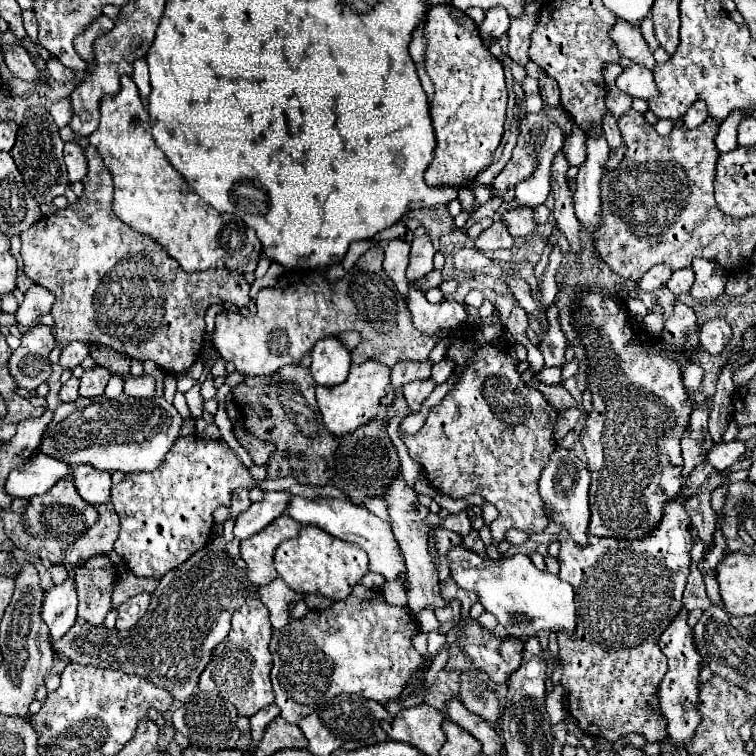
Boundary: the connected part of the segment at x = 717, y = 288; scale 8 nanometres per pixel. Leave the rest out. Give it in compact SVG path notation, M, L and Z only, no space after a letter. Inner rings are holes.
M696 258L692 266L696 274L694 286L690 290L692 298L716 300L724 292L724 284L726 284L726 272L722 270L722 266L712 260L704 260L704 258Z

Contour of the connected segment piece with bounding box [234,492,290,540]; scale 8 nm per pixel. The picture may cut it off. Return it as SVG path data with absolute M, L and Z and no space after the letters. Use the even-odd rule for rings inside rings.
M268 492L260 502L254 502L246 512L236 518L234 538L244 540L264 530L270 522L284 514L286 500L290 500L288 492Z

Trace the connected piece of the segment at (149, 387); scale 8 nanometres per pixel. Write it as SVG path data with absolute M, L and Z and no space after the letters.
M148 374L144 376L130 376L124 380L124 394L128 396L138 396L138 398L150 398L156 396L156 380Z

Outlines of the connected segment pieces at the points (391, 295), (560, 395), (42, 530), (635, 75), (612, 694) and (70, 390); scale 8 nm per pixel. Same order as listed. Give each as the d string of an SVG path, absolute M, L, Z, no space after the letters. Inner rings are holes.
M380 246L370 248L358 258L356 266L340 278L326 276L320 268L312 268L300 276L296 270L286 272L274 288L256 294L256 308L258 312L254 316L220 312L212 334L212 344L220 356L226 362L234 362L236 370L244 376L264 376L290 362L296 364L320 338L348 330L358 330L362 334L362 342L352 350L353 364L370 358L386 366L394 366L398 360L424 362L436 346L434 336L424 336L410 324L410 312L382 268Z
M526 372L524 376L522 376L522 380L526 382L526 384L530 384L530 386L534 386L534 388L538 388L544 396L546 396L546 400L553 407L556 408L559 412L567 410L575 406L575 399L571 396L571 394L564 388L564 386L557 385L548 385L542 384L542 382L538 382L530 372Z
M60 480L50 492L42 496L34 496L24 512L26 520L26 532L32 536L40 538L56 538L56 540L76 540L86 532L96 520L98 520L98 510L92 504L86 504L74 488L72 480Z
M632 64L624 70L624 74L616 80L616 86L632 96L632 98L642 98L646 102L654 100L654 96L658 94L658 86L654 82L654 74L638 64Z
M680 500L672 502L670 506L664 508L662 512L662 520L660 524L656 524L654 530L650 530L644 538L638 540L618 540L618 538L598 538L588 534L588 544L586 548L578 548L578 544L574 544L574 540L570 540L570 532L560 530L558 534L560 540L560 554L558 554L558 562L560 562L560 578L570 582L574 592L576 592L576 630L574 634L570 632L558 632L558 646L560 646L560 658L564 662L564 672L562 672L562 686L568 690L568 710L570 714L580 722L580 728L592 736L592 738L606 738L610 742L616 742L620 736L628 734L628 732L636 732L648 738L648 742L658 742L666 738L666 718L652 708L650 698L658 692L658 684L660 678L666 674L666 656L662 656L660 648L658 648L658 636L670 626L670 622L674 620L674 616L678 616L678 612L684 608L682 606L682 594L684 594L684 586L686 586L686 578L688 578L688 568L690 568L690 550L692 550L692 536L690 536L690 518L686 514L686 510L682 508Z
M72 376L68 382L64 382L62 390L60 390L60 400L62 402L74 402L80 396L78 386L80 386L80 378L76 378L76 376Z

